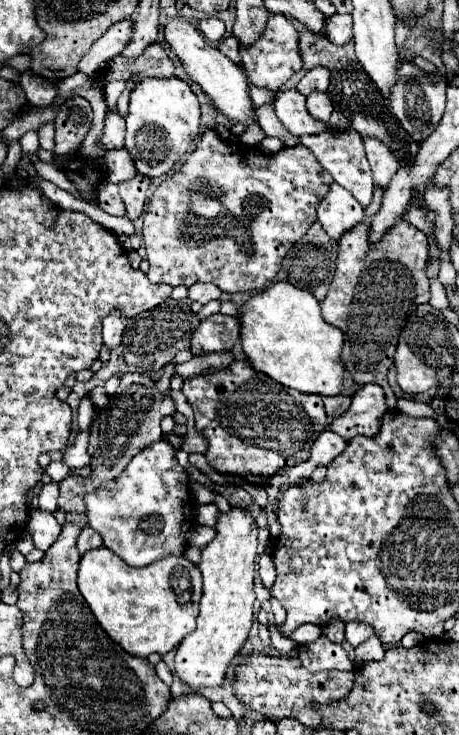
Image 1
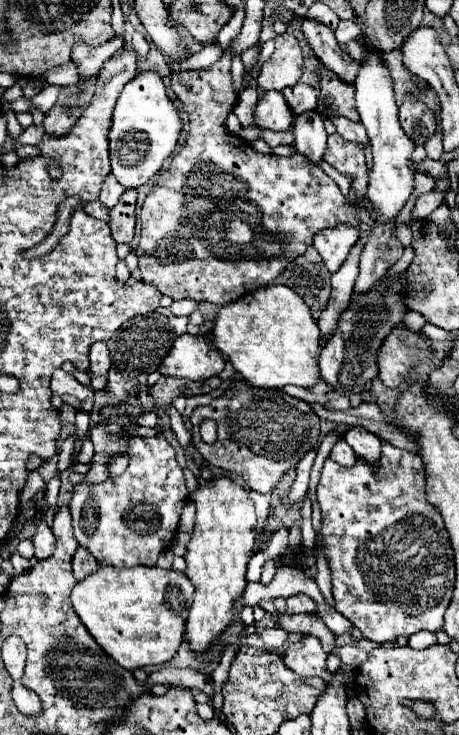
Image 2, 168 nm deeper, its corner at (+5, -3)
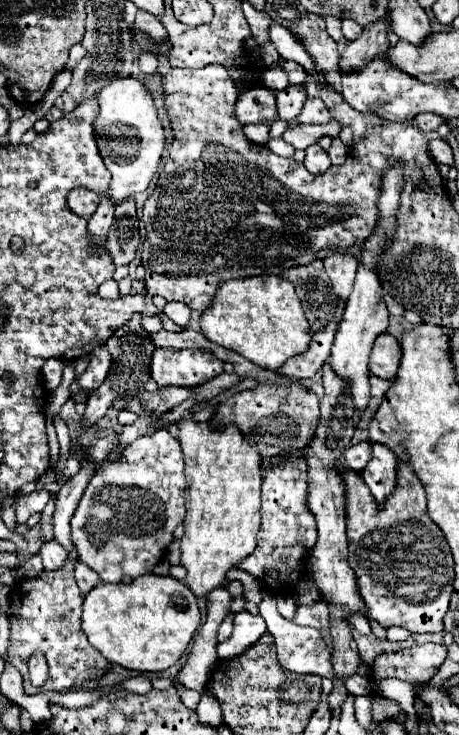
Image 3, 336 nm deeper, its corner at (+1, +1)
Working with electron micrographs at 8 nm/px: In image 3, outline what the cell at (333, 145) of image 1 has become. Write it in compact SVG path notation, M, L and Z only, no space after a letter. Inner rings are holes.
M335 137L335 139L333 139L333 145L331 145L331 149L329 149L331 163L333 163L333 165L343 165L345 159L347 159L347 153L349 153L349 149L341 143L339 137Z

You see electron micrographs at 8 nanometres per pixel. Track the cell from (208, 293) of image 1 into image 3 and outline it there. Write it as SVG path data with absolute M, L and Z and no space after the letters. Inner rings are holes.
M171 301L165 305L163 313L179 327L185 327L191 319L191 309L185 305L185 303L179 303L179 301Z

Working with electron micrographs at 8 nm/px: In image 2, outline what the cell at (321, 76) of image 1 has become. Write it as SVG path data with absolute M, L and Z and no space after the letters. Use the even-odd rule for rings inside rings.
M297 83L293 87L287 87L281 91L285 97L287 107L291 109L293 115L305 113L305 111L313 111L317 107L317 91L311 85L305 83Z

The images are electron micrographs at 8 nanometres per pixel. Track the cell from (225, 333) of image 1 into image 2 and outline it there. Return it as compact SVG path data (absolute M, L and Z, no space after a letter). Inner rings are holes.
M181 335L175 339L169 355L161 361L159 373L177 379L209 379L223 371L223 355L209 347L203 335Z

